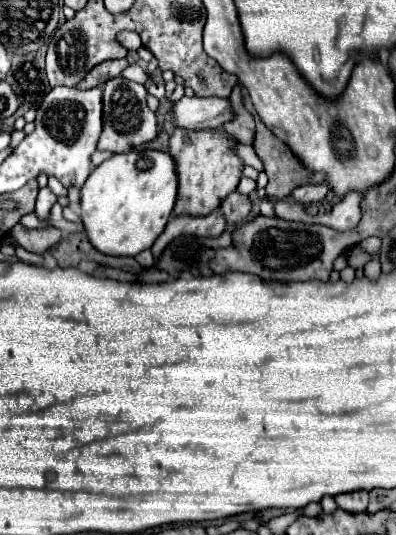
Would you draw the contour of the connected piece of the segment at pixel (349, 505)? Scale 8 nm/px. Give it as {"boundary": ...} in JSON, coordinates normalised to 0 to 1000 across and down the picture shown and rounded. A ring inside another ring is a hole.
{"boundary":[[[884,918],[884,921],[859,921],[859,925],[848,925],[848,940],[854,940],[859,951],[884,955],[884,959],[924,955],[924,944],[929,944],[929,918]]]}

